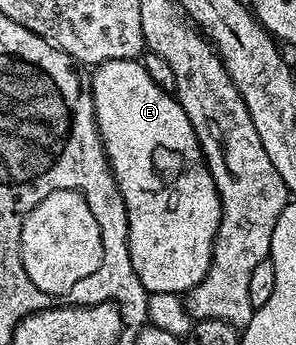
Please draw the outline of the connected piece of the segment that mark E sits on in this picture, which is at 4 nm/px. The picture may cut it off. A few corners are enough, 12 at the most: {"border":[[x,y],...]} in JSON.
{"border":[[138,59],[89,80],[147,293],[205,278],[221,198]]}

